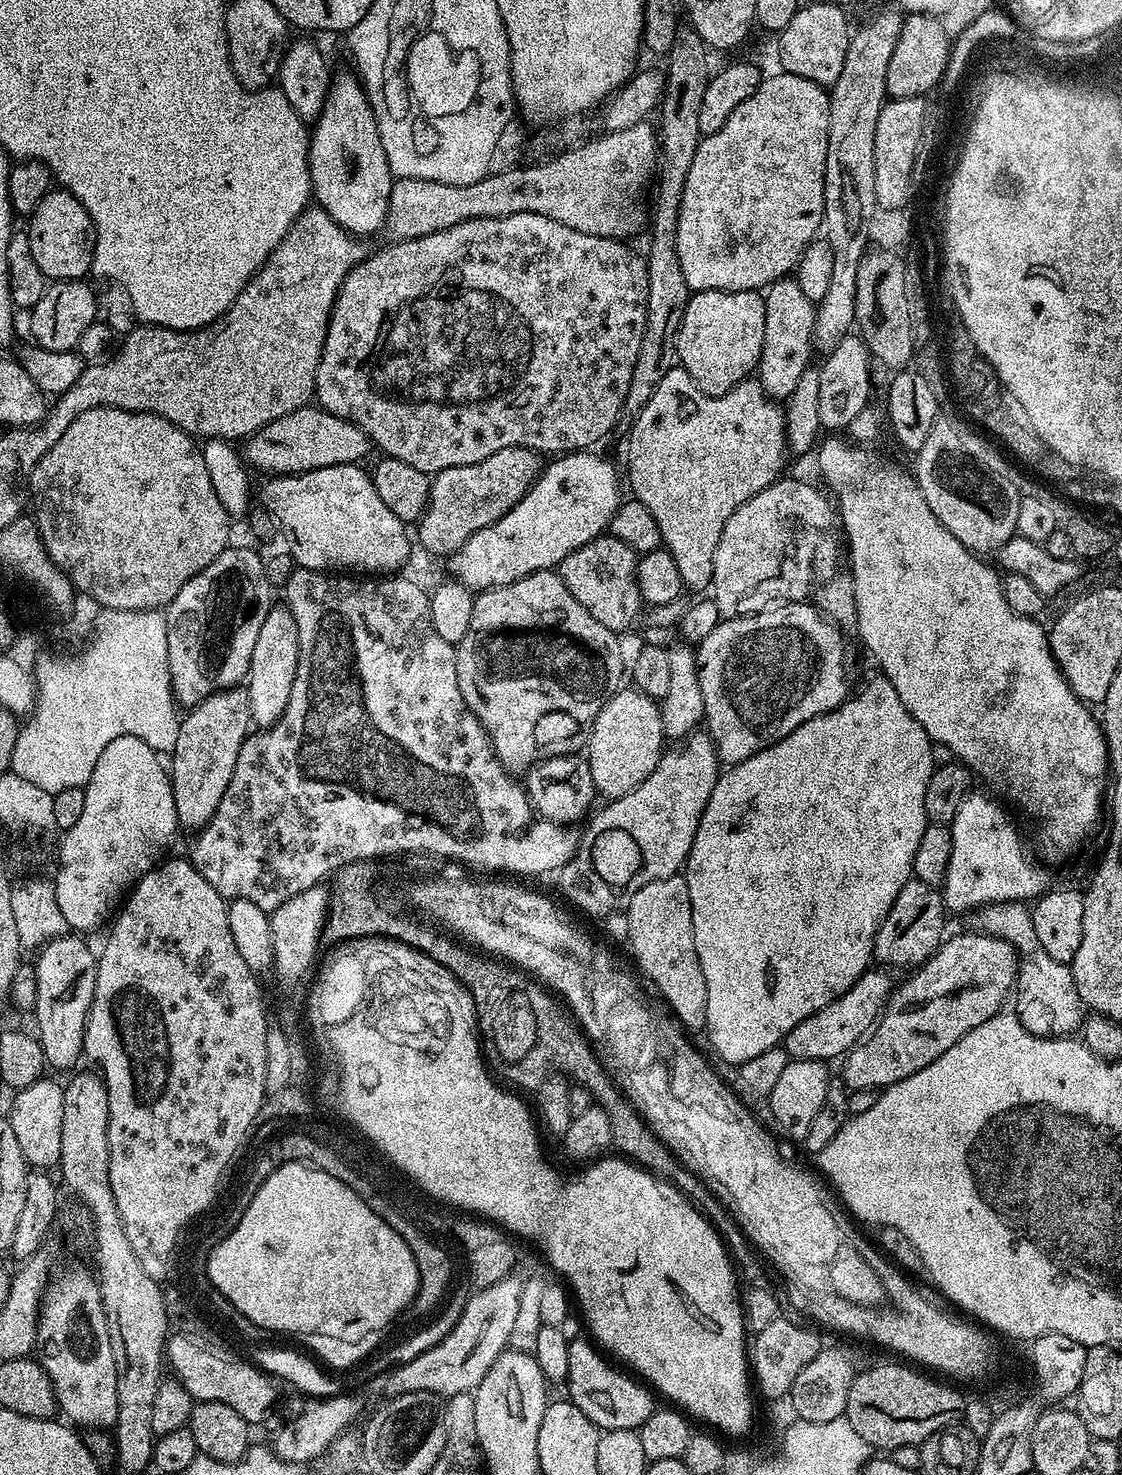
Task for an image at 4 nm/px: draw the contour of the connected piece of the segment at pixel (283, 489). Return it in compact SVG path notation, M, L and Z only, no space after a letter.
M339 464L338 466L330 466L322 470L314 470L313 472L303 472L297 476L272 476L264 484L264 489L259 489L258 500L263 507L267 508L268 515L273 521L280 523L280 528L284 531L284 536L288 539L288 548L292 551L295 562L301 568L313 568L315 572L323 572L325 570L343 570L348 574L396 574L401 571L400 568L408 560L408 532L405 521L400 520L386 506L386 502L382 502L382 498L378 498L378 490L374 490L374 482L371 475L367 471L363 472L360 466L356 464Z

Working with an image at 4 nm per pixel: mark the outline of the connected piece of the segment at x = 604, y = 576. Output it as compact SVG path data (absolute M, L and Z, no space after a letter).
M605 534L586 542L586 546L578 546L558 566L562 582L590 610L590 614L602 622L611 632L624 634L624 631L632 624L636 611L642 608L638 582L636 581L636 562L638 553L626 542L614 538L611 534Z

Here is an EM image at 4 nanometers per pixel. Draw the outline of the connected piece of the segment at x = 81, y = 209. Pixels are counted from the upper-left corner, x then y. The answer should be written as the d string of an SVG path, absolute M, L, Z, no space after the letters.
M63 190L48 192L46 198L38 202L38 210L27 217L26 224L30 254L34 254L38 270L42 270L49 281L84 280L91 273L96 231L86 206L82 206L74 194Z

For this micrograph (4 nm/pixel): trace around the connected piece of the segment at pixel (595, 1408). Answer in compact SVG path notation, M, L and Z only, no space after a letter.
M573 1338L568 1342L570 1366L566 1381L567 1399L571 1400L574 1406L578 1406L578 1410L582 1410L582 1414L586 1414L590 1422L594 1422L597 1428L605 1432L638 1430L654 1411L653 1393L639 1379L617 1367L591 1339L582 1339Z

